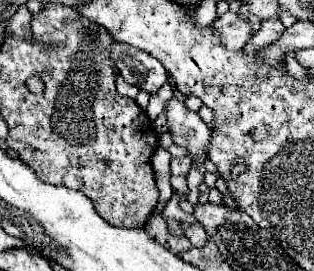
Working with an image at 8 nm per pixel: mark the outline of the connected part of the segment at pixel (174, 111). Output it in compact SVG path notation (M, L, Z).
M171 98L165 104L165 114L167 114L167 126L169 134L173 136L173 142L187 148L189 156L199 156L207 154L209 146L209 136L211 130L209 126L199 118L197 112L191 112L183 100Z

